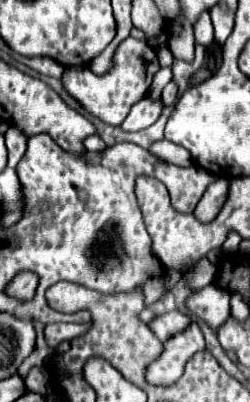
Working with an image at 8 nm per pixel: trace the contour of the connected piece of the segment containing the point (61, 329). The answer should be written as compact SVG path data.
M92 320L86 324L48 324L44 328L44 338L50 348L56 348L64 340L82 336L84 332L88 332L88 328L92 328Z

